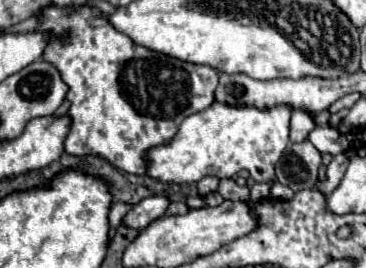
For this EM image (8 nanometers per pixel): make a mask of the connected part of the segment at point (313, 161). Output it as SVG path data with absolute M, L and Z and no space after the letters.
M289 142L287 154L281 156L277 164L277 180L291 190L305 190L315 188L317 184L317 170L321 166L319 150L309 142Z

